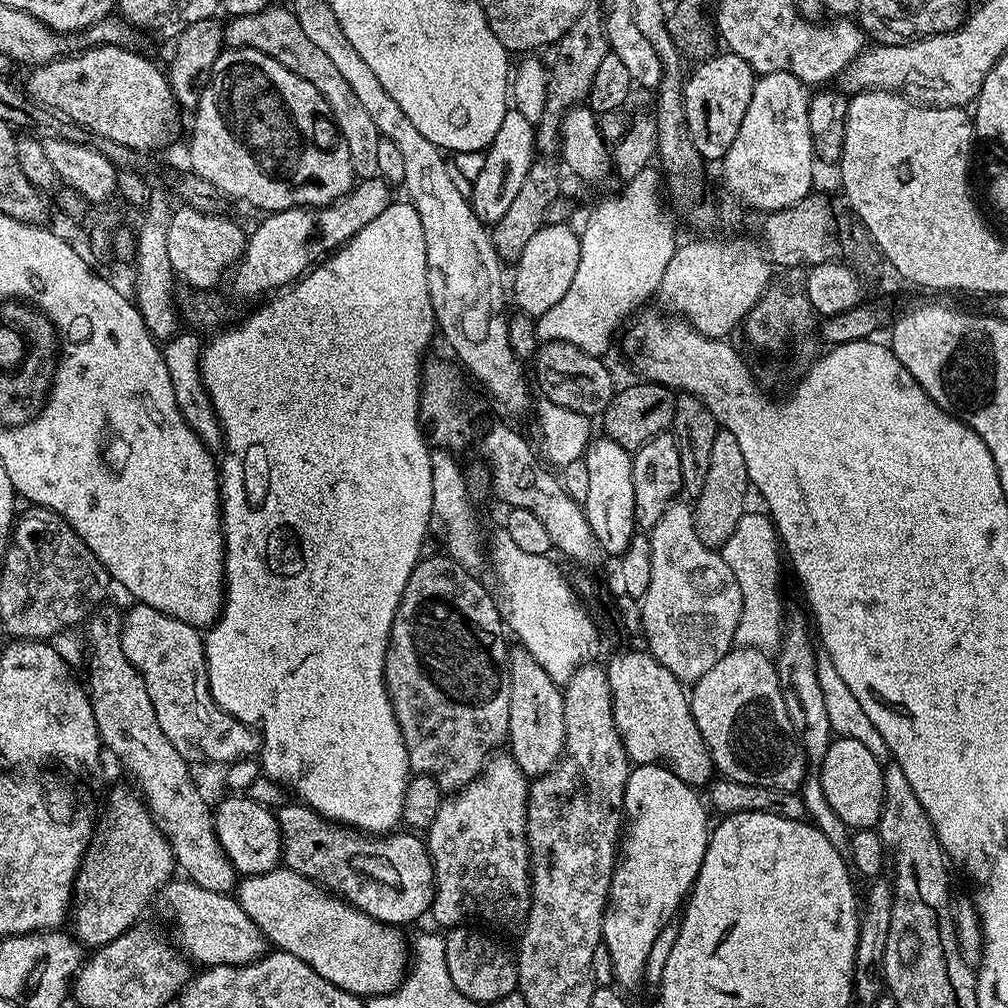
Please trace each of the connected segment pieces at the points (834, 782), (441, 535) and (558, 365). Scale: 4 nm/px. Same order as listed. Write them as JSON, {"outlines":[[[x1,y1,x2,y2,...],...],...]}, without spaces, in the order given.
{"outlines":[[[849,736,833,739,818,773,827,802,849,829,875,829,879,825,884,805,884,770,881,760,874,758,862,742]],[[451,451,432,452,434,498,430,502,430,536,441,544,443,551,464,568,476,570,480,564,480,520,468,499,469,490,465,473,460,472]],[[549,340,541,343,534,357,536,380,540,383,539,395,569,411,578,411,591,418,599,417,608,409,614,395,612,372,604,362,601,357,583,352,570,342]]]}

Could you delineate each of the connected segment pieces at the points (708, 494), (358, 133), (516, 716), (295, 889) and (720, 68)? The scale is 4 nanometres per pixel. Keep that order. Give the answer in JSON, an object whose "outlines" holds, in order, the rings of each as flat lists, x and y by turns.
{"outlines":[[[723,430,717,431,710,453,710,470,706,470,706,486,702,486,702,494,694,497,694,526,708,548,723,549,726,538,734,534,734,526,738,526,746,511,744,495,747,492,750,492,750,481,738,438]],[[269,6,262,9,258,14,246,14,245,16,233,16,224,24,224,42,230,48,253,48,286,66,298,78,306,78,318,94,326,102,332,121,336,123,336,129,346,142,350,150,350,162,352,163,353,177,361,181,368,181,378,176,378,142,381,140,379,130,370,119,370,114,366,114,362,102,350,90,350,85,346,83,346,78,338,74,337,68,306,38,306,33,302,31,302,26,298,26,298,18,287,7,275,8]],[[522,647,511,649,508,658,510,670,510,726,508,727,507,747,510,755,525,776,535,778,544,776,556,767,564,754,564,694,561,685,556,684,538,666,538,662]],[[286,866,243,877,238,884,238,899,273,949,302,958,326,982,334,982,334,986,350,994,361,998,381,996,393,992,404,981,410,944,404,941,399,927,370,918]],[[729,52,716,54,695,66,696,73,684,81,684,105,690,138,701,161,720,162,736,139,740,124,750,105,756,73,748,62]]]}

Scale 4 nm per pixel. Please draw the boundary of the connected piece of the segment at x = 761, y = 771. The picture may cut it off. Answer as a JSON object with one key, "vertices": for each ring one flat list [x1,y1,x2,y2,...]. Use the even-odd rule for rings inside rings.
{"vertices":[[733,647,691,685,690,703,694,722,712,755,712,767,721,777,750,786,773,787,774,790,790,792,796,792,804,783,810,765,792,727,781,676,769,653,758,648]]}

